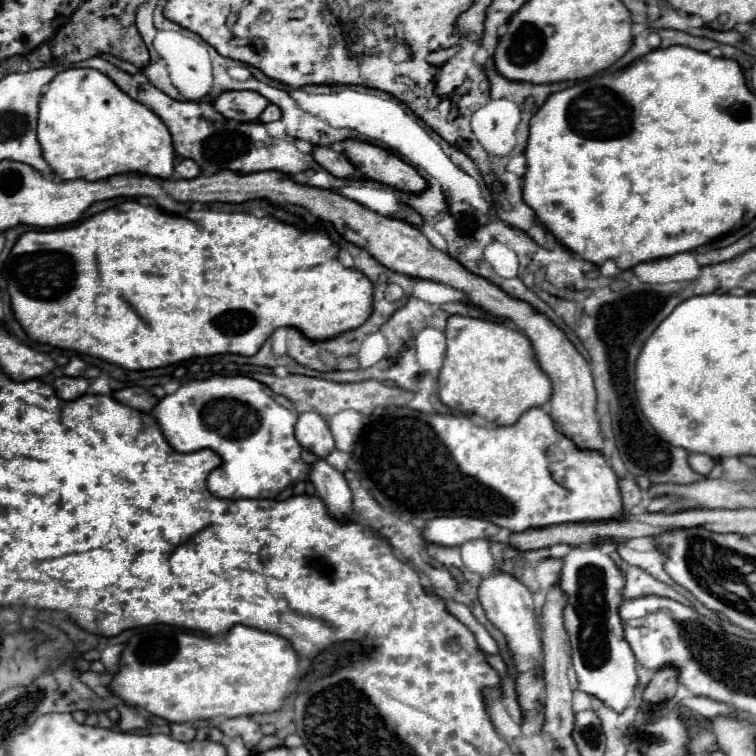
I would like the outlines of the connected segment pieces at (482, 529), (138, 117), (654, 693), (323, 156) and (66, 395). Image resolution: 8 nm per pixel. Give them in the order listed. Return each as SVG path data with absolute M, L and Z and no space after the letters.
M436 517L436 519L430 519L428 525L424 527L424 539L430 541L430 543L436 543L436 545L462 545L466 541L472 541L472 539L488 539L488 533L490 529L498 529L502 531L500 527L496 527L494 523L486 521L486 519L478 519L478 517Z
M66 69L58 73L48 91L40 99L38 113L38 141L46 163L52 167L54 175L68 179L98 181L120 173L144 173L150 177L170 179L174 169L174 145L166 125L142 103L130 99L110 77L94 69Z
M674 665L670 667L662 667L654 673L652 681L648 683L648 687L642 693L642 709L646 711L646 707L650 703L662 703L662 701L670 701L674 697L678 689L678 669Z
M316 147L312 155L316 163L320 163L334 177L352 179L356 175L356 167L346 159L346 155L340 151L334 151L332 147Z
M64 375L54 381L54 389L58 391L58 397L66 399L66 401L82 397L84 393L88 393L88 387L90 387L90 381L84 377L66 377Z

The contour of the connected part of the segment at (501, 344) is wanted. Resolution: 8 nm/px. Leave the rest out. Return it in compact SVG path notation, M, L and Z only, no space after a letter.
M452 315L446 325L446 359L438 375L438 395L440 401L452 411L462 411L468 415L474 413L484 417L488 423L502 427L516 423L524 411L544 405L552 395L552 385L550 379L540 371L532 345L524 333L504 323Z

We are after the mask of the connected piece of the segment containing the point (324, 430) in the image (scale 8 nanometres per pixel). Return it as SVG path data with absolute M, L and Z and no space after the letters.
M306 411L298 417L296 439L304 449L308 449L320 459L328 457L336 449L328 423L316 411Z

